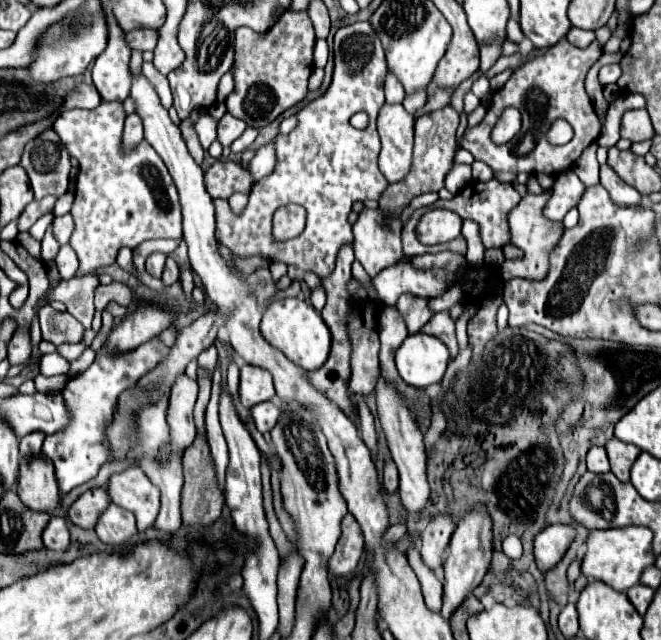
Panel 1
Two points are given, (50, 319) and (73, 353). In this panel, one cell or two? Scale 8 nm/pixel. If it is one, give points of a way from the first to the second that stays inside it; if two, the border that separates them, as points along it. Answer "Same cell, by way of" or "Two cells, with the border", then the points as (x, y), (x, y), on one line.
Two cells, with the border (56, 347), (59, 346), (59, 344), (77, 343), (83, 341)

